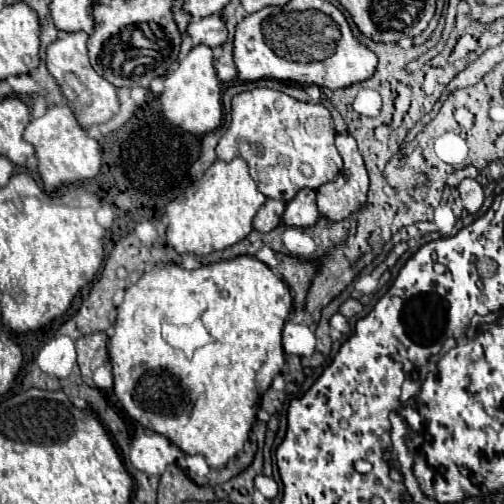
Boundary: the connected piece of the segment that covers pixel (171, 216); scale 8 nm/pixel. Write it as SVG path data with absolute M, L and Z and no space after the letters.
M241 157L229 163L217 159L203 179L195 181L185 193L167 205L165 215L169 219L169 227L165 241L179 253L209 255L213 251L221 251L239 243L253 231L253 217L265 201L267 197L257 189L257 183L249 175L249 167Z

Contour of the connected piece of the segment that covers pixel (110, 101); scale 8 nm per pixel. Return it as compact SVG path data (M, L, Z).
M85 31L76 33L59 32L57 41L47 47L47 69L63 87L63 93L71 107L75 107L75 117L81 127L91 127L109 121L119 111L119 95L117 87L111 85L105 77L101 77L89 63L87 55L87 39Z

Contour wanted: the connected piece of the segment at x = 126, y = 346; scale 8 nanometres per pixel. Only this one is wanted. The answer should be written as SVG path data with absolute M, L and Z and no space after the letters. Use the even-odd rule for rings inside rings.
M251 255L235 257L213 265L203 265L201 269L195 269L195 271L185 271L183 267L177 267L177 265L163 265L163 267L153 267L145 271L143 277L125 291L125 301L117 309L117 323L113 327L115 331L113 331L113 337L109 339L109 357L111 357L113 377L115 377L113 391L117 395L119 405L127 416L133 422L139 423L141 427L151 429L159 435L165 435L167 439L171 439L171 443L175 443L189 455L203 455L211 469L223 467L227 461L235 459L237 453L247 443L251 425L255 421L255 413L259 409L261 395L271 387L273 377L281 373L281 367L285 363L281 331L285 321L289 319L291 309L293 309L293 299L283 279L279 279L265 263L261 263Z

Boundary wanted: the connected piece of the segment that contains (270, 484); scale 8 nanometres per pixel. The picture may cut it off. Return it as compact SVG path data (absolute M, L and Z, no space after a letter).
M265 475L255 477L255 489L261 491L267 499L273 499L277 495L277 483L271 477L265 477Z

